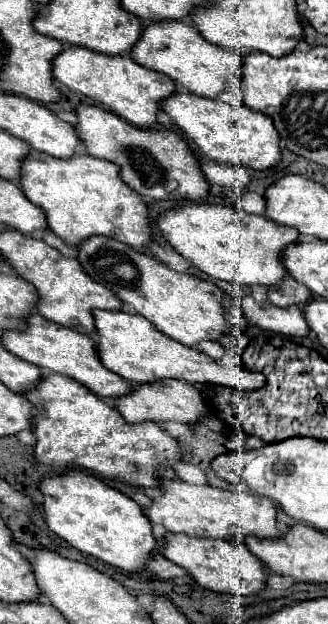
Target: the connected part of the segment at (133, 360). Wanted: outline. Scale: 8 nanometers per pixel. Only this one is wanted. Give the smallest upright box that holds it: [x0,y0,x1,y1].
[94,310,266,390]

